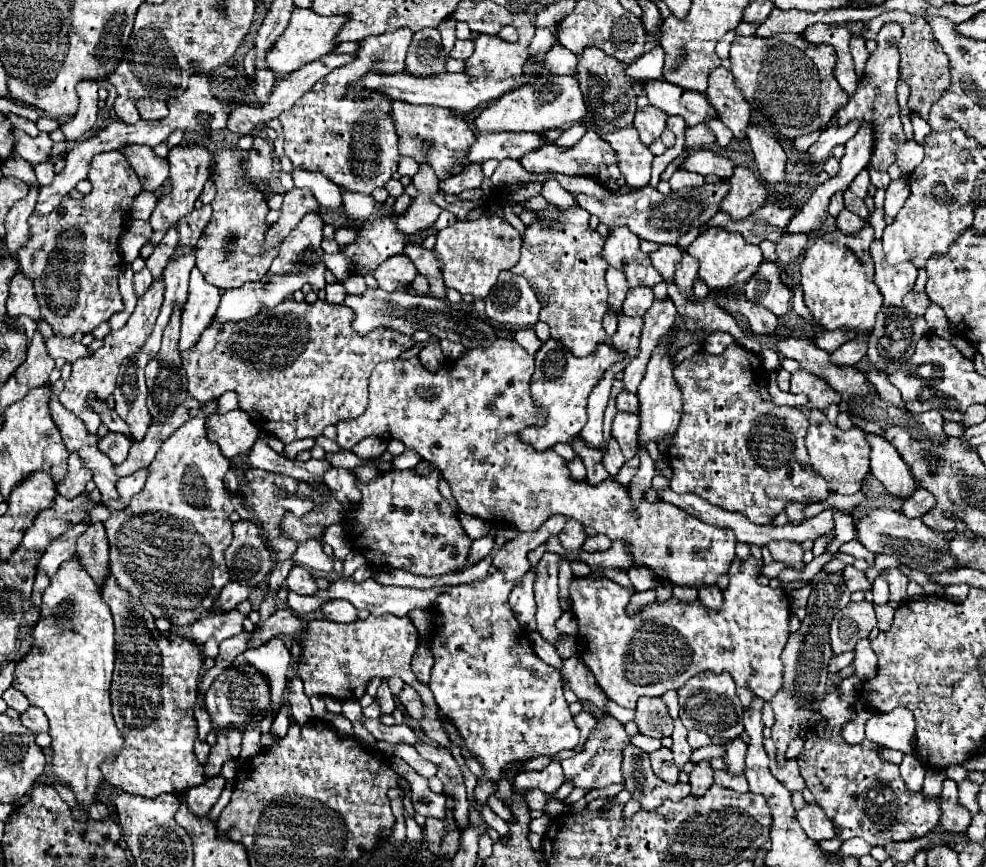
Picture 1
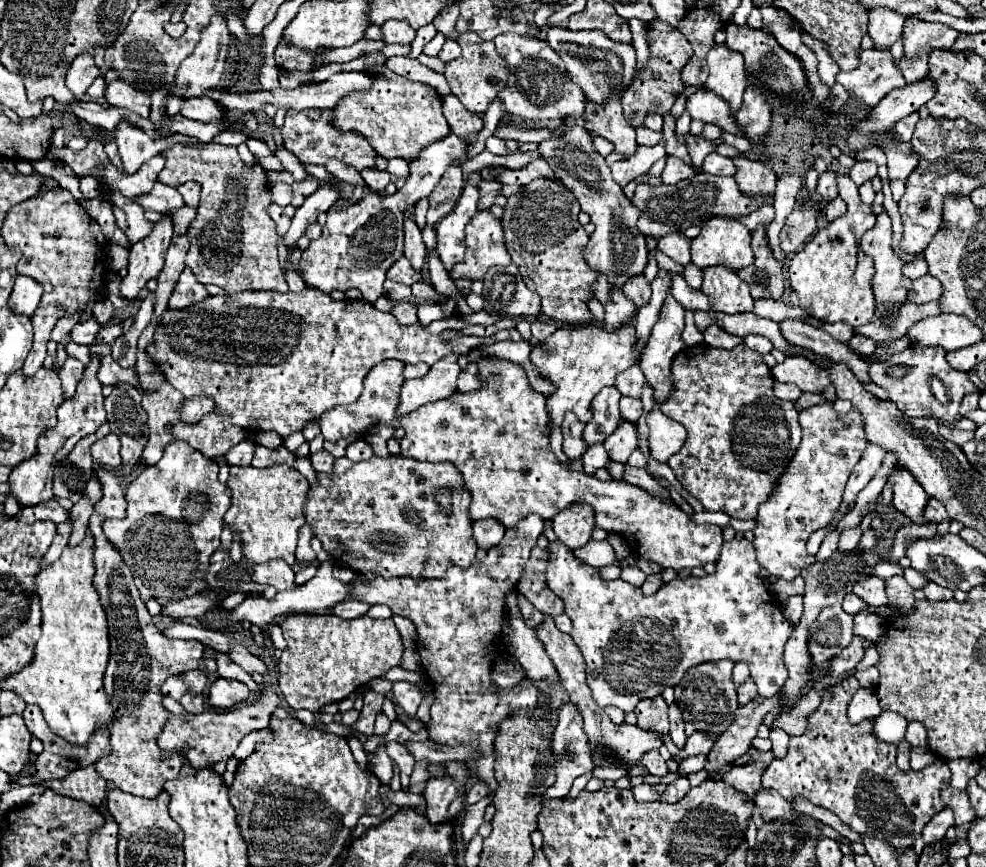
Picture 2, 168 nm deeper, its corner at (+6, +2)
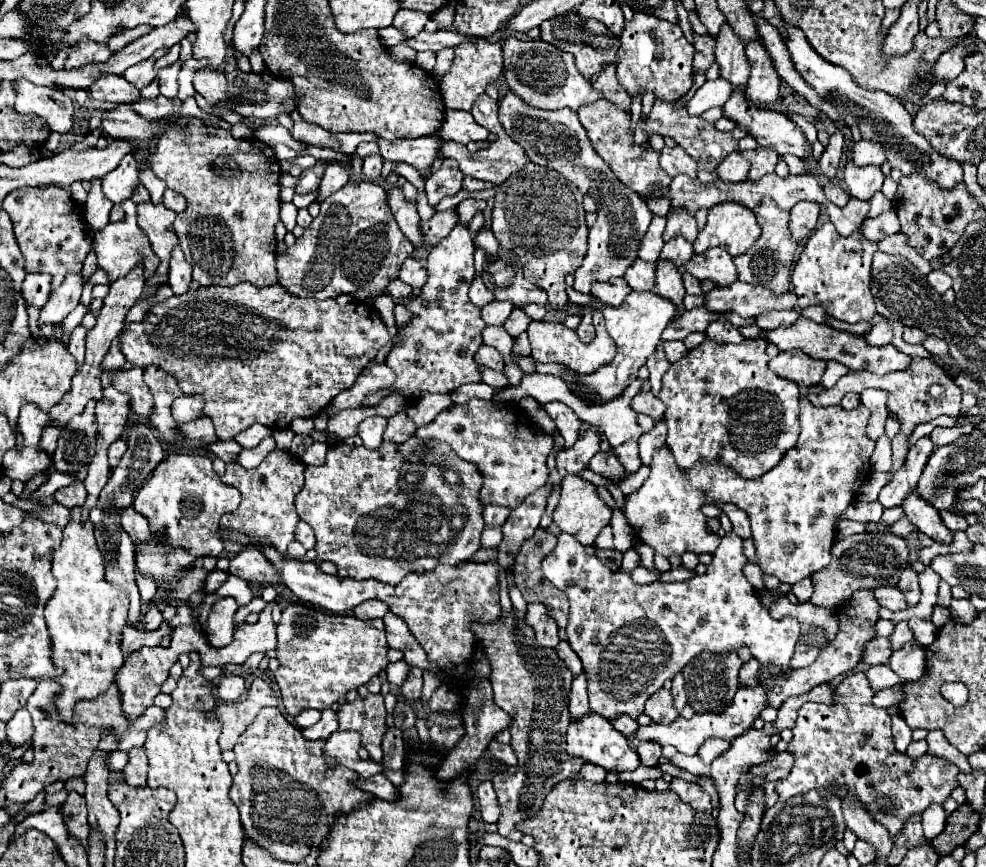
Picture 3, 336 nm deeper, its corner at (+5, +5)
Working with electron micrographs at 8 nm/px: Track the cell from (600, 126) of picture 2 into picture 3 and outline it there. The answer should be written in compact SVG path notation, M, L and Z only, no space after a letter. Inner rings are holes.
M604 64L602 72L592 78L592 84L594 84L594 90L602 92L606 100L618 104L620 108L626 108L626 110L630 108L630 94L620 86L614 64Z

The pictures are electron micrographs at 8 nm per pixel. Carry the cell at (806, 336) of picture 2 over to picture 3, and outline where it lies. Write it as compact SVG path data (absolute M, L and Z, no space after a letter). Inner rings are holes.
M766 312L764 316L756 318L756 326L762 330L770 330L770 328L778 328L782 324L794 324L794 320L798 320L798 312Z

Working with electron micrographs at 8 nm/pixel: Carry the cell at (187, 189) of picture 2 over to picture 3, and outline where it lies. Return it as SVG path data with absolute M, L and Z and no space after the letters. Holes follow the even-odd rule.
M166 190L162 196L162 204L166 208L170 208L172 212L182 212L182 208L186 208L186 200L182 200L182 196L174 190Z

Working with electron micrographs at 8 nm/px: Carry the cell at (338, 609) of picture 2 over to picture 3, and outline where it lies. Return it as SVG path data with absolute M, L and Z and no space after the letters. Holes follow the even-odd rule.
M366 600L362 604L358 604L358 608L354 608L356 618L360 620L374 620L374 618L384 618L384 614L388 612L388 604L384 604L382 600Z

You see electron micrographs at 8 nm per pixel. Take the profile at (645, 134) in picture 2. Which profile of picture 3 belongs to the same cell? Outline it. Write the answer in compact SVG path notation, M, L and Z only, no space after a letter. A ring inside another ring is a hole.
M656 98L652 112L648 114L646 122L644 122L644 130L648 132L648 136L652 134L660 134L660 136L670 136L676 142L686 142L688 140L688 154L698 160L698 180L702 180L704 184L718 180L718 164L732 152L738 150L738 140L732 138L730 132L718 132L714 124L702 120L700 116L686 116L684 108L678 108L672 102L666 102L662 98Z

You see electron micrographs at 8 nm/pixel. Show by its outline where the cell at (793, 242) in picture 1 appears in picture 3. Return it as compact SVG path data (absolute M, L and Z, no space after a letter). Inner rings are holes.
M800 202L790 210L790 232L796 240L808 238L818 224L820 204L818 202Z

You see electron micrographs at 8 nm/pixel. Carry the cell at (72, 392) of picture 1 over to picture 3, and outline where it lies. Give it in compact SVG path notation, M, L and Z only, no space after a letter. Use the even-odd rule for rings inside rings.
M80 324L72 330L70 334L70 340L68 340L68 350L70 354L78 360L78 366L82 366L85 358L85 338L86 338L86 329Z

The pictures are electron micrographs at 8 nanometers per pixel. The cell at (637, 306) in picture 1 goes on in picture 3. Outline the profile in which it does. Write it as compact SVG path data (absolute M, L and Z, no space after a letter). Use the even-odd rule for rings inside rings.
M636 258L632 266L626 270L624 278L632 290L648 292L654 288L654 270L656 270L656 264Z

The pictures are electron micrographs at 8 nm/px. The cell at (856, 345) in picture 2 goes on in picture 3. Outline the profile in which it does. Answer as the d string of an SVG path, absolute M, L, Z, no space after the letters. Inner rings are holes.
M880 320L872 332L866 336L868 344L874 344L874 346L882 346L882 344L890 344L892 342L892 328L888 326L886 320Z

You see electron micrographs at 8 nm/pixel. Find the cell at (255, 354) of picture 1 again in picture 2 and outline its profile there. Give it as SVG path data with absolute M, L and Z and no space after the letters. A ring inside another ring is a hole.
M303 289L301 293L245 291L237 295L213 295L205 303L195 303L185 311L167 309L149 355L157 359L167 381L185 397L213 397L215 411L229 415L245 431L277 431L285 439L295 431L303 431L305 423L321 419L325 411L355 403L361 397L365 375L383 359L435 365L445 355L465 355L483 343L485 337L459 335L457 339L445 339L429 335L419 323L401 327L391 313L377 311L367 301L333 301L319 289Z

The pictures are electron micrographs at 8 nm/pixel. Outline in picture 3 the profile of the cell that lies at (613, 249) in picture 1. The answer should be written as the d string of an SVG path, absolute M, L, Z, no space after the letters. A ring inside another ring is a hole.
M506 90L498 100L498 118L506 134L524 148L524 154L542 166L550 166L556 172L562 172L566 180L574 182L582 194L588 194L598 204L598 220L588 234L588 252L582 266L574 272L574 290L588 294L594 280L608 280L612 276L624 276L626 268L638 258L638 246L650 226L650 210L640 200L640 196L622 184L614 172L600 160L594 152L586 130L582 128L578 116L570 108L546 112L526 104L518 94Z

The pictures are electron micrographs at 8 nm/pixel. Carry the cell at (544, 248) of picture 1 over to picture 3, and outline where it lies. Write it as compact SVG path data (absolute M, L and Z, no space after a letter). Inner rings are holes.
M528 162L522 174L510 176L496 188L492 232L502 248L516 252L526 280L546 290L552 308L564 308L568 304L564 278L576 272L584 260L588 242L584 214L582 192L548 166Z

